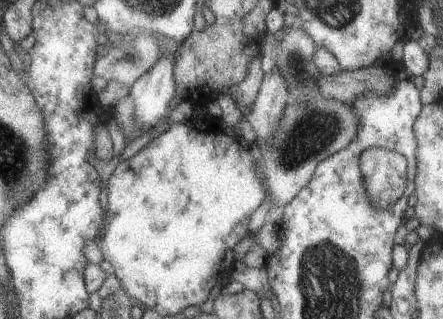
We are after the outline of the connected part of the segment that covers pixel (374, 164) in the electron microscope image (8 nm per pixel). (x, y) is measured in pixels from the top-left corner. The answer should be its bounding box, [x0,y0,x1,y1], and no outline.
[358,147,406,209]

